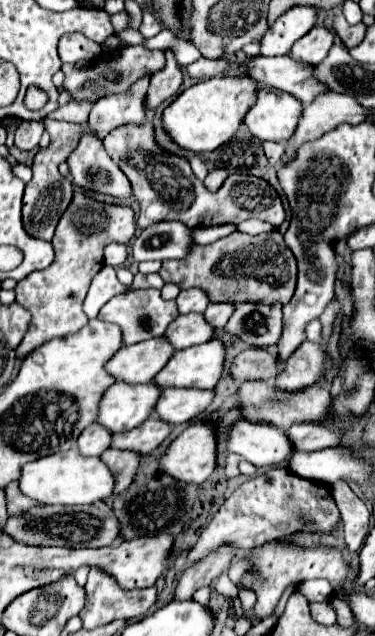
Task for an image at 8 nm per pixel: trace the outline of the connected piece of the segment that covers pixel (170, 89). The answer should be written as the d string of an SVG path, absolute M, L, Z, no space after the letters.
M166 50L166 68L162 72L156 72L150 78L150 88L148 88L148 106L158 108L164 100L172 98L182 84L182 68L178 66L174 54Z

